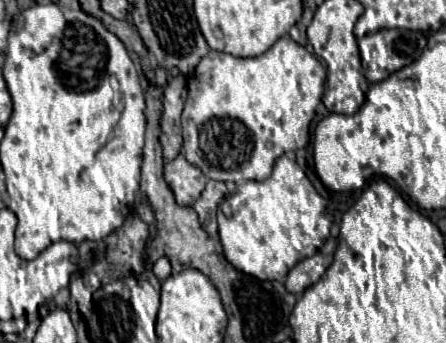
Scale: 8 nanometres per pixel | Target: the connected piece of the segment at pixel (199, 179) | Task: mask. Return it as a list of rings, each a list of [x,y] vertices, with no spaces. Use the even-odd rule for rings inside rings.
[[[178,155],[174,161],[164,165],[164,181],[170,185],[178,205],[192,207],[196,197],[200,197],[208,177],[204,177],[204,173],[190,165],[182,155]]]

